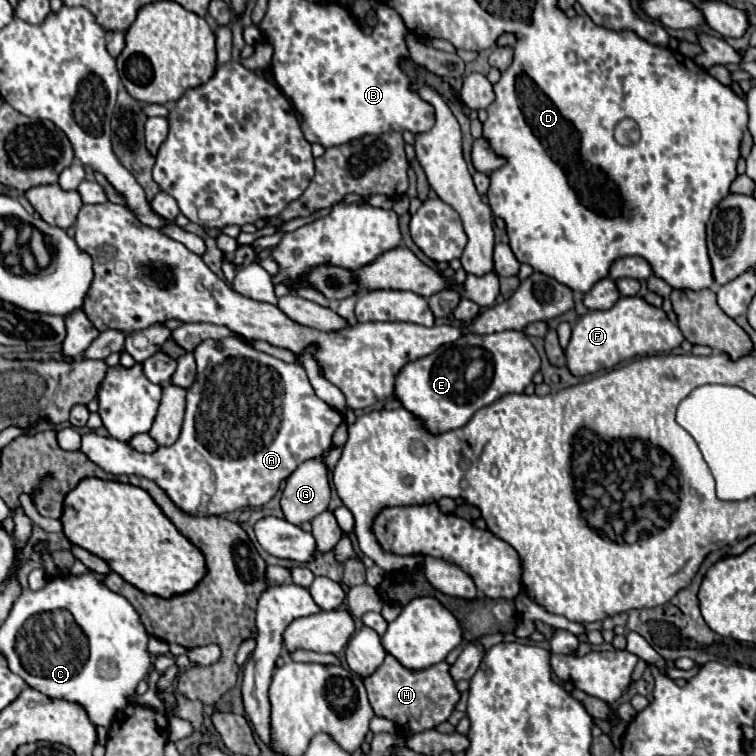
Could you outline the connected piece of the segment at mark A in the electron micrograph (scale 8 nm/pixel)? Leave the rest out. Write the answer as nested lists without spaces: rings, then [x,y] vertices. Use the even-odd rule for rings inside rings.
[[[239,337],[205,339],[195,349],[197,375],[187,389],[187,409],[179,439],[171,447],[159,447],[155,453],[139,453],[131,445],[97,433],[83,435],[83,453],[101,469],[113,475],[141,475],[153,479],[171,501],[191,515],[231,513],[267,503],[279,485],[307,459],[325,455],[331,437],[343,421],[341,413],[321,401],[301,365],[283,363],[267,353],[255,351]]]

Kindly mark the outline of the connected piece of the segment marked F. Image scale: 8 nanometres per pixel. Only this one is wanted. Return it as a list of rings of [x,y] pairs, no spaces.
[[[621,297],[607,311],[589,311],[573,327],[571,341],[565,349],[567,367],[573,375],[589,375],[601,369],[613,369],[621,361],[637,355],[655,355],[677,349],[685,341],[681,329],[669,321],[663,309],[649,305],[643,297]]]

